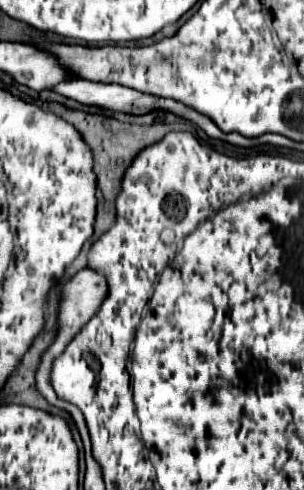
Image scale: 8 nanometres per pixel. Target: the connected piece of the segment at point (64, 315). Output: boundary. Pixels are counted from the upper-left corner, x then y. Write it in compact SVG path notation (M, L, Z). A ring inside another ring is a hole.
M84 268L80 270L66 286L64 286L64 300L60 304L60 318L58 318L58 336L54 340L54 344L46 350L46 354L42 356L38 374L36 374L36 388L40 390L40 394L46 396L46 400L56 406L62 408L66 412L70 412L70 402L58 398L58 394L54 394L54 388L50 386L50 366L54 362L54 358L58 358L58 354L62 354L62 350L66 350L66 342L70 342L70 338L74 338L74 334L78 330L82 330L82 326L86 326L86 322L90 322L90 318L98 312L98 306L102 306L102 298L106 298L106 278L102 278L102 274L98 274L96 270Z

